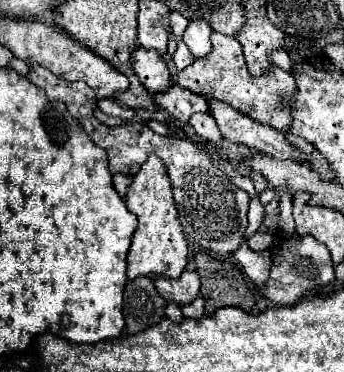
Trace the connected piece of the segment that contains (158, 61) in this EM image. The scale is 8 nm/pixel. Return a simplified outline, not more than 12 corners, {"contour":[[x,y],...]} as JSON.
{"contour":[[138,46],[132,68],[150,94],[170,86],[170,72],[156,50]]}

